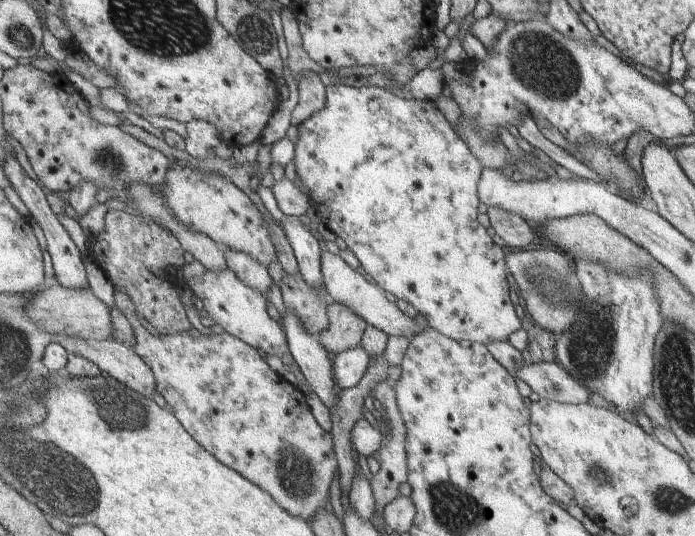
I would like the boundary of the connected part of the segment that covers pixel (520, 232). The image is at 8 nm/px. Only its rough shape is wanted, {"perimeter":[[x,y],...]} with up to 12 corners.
{"perimeter":[[488,207],[491,228],[512,248],[534,242],[520,215]]}

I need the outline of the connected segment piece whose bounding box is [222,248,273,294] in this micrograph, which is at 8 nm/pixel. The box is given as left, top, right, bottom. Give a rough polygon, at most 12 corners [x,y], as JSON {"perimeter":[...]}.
{"perimeter":[[222,248],[227,268],[246,286],[268,294],[269,269],[249,254]]}

